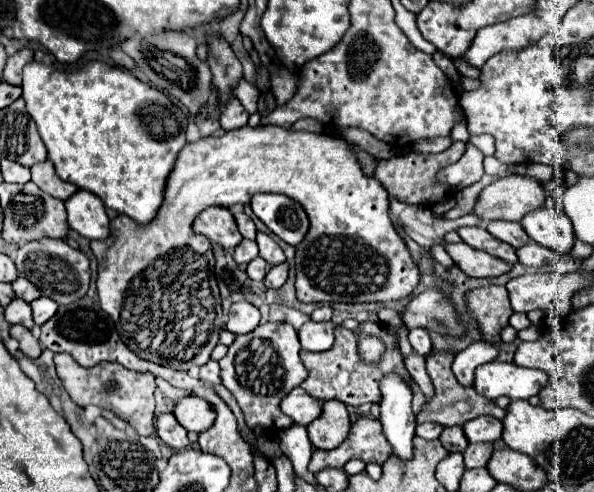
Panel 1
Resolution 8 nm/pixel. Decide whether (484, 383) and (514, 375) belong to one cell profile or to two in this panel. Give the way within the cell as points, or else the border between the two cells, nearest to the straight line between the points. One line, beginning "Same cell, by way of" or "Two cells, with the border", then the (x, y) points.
Same cell, by way of (499, 382)

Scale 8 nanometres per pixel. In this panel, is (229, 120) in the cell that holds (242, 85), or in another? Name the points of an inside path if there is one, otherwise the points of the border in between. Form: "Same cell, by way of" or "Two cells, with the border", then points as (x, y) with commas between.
Two cells, with the border (232, 96), (235, 96), (235, 98), (238, 98), (241, 101), (241, 104), (245, 107), (245, 110), (247, 110), (247, 112), (250, 115)

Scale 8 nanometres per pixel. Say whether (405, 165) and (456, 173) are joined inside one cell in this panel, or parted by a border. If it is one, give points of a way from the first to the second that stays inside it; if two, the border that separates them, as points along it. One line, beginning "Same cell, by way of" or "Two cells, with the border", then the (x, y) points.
Two cells, with the border (451, 194), (450, 189), (445, 185), (434, 183), (434, 179), (443, 168), (459, 161), (459, 158), (463, 156), (465, 151), (465, 144)

